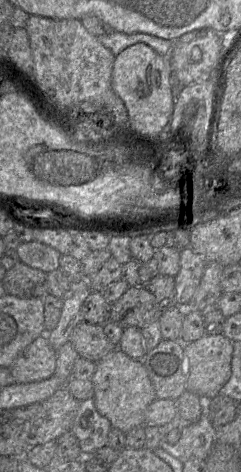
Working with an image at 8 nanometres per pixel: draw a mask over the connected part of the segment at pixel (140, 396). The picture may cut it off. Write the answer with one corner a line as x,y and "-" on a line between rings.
118,348
96,363
93,387
98,412
110,421
112,427
124,433
145,426
147,408
157,399
143,361
129,357

